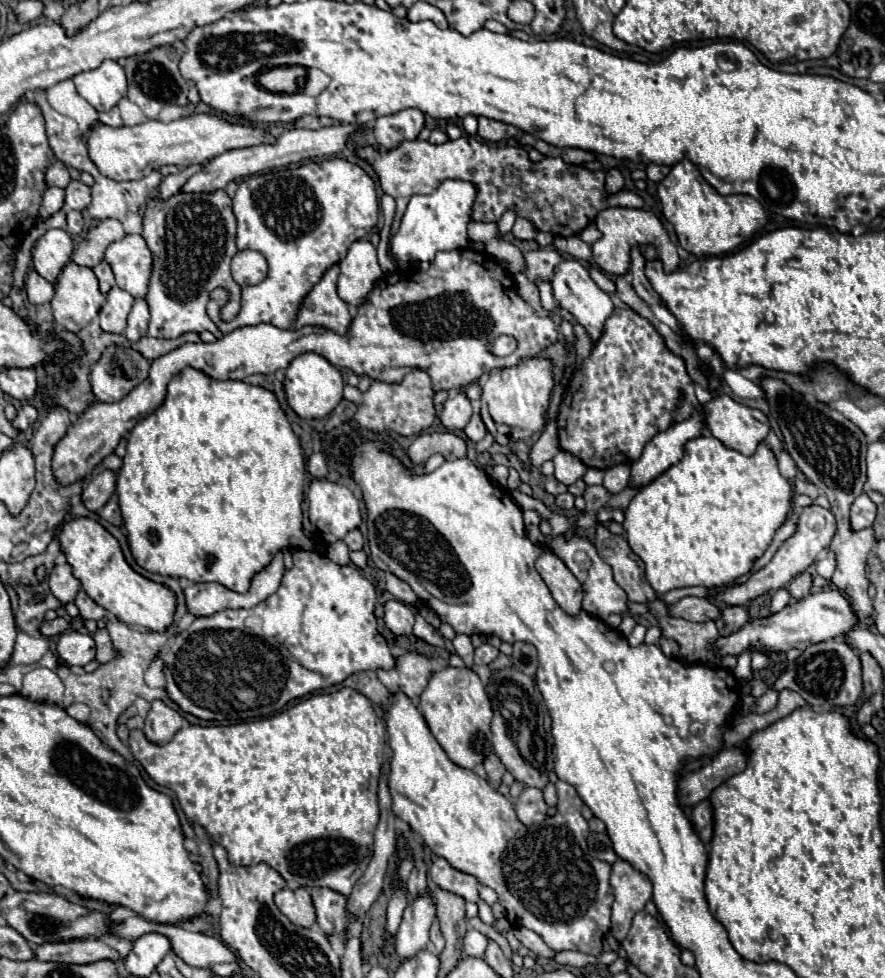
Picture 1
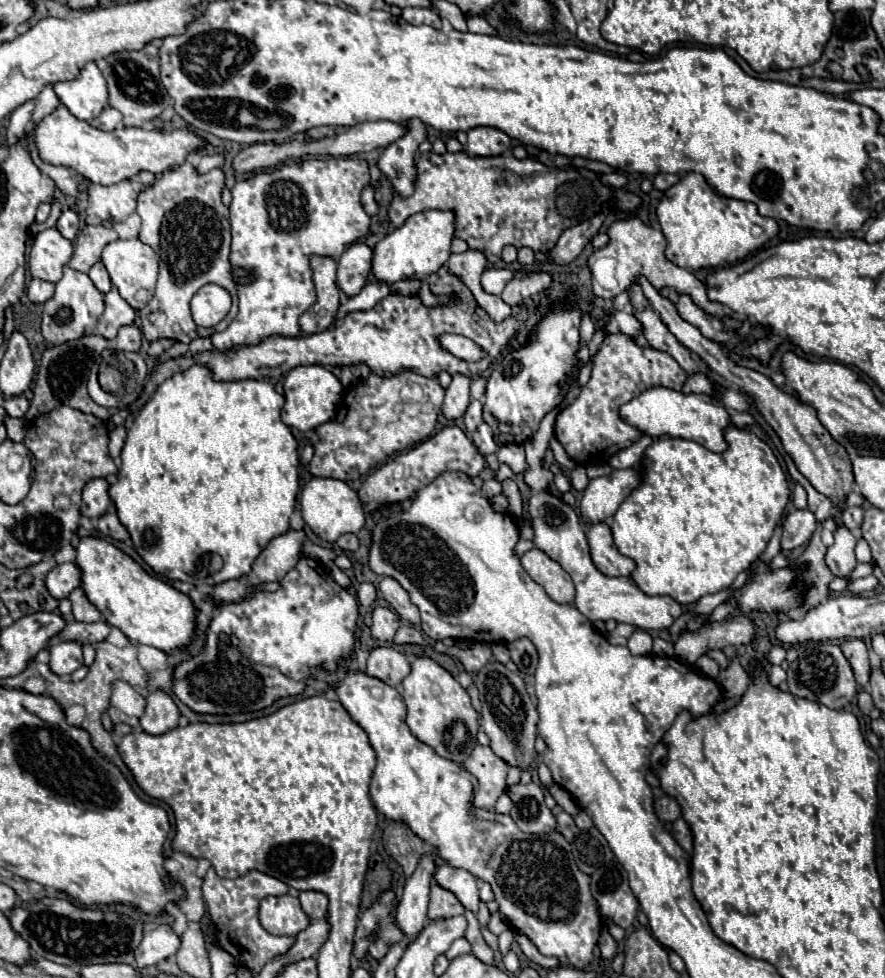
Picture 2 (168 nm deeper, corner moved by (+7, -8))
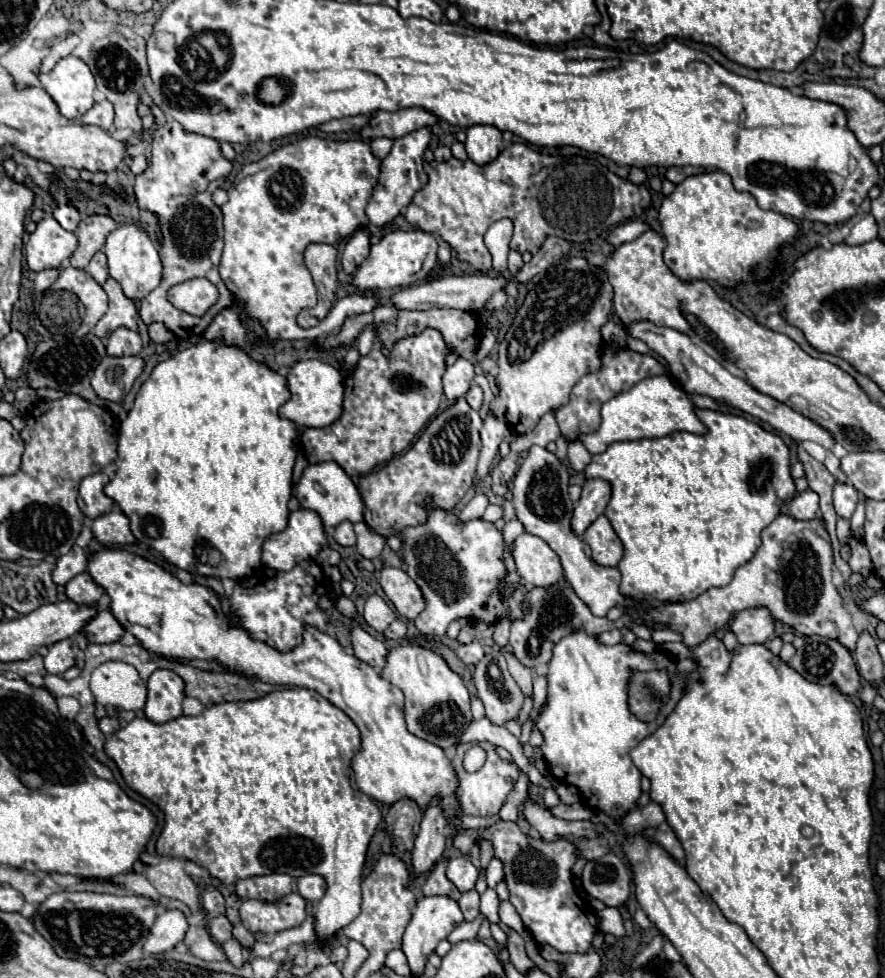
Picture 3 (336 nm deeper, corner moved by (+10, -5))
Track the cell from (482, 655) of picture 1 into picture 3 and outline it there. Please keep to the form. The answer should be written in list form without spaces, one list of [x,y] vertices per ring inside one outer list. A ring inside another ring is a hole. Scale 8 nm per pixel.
[[[470,643],[470,645],[460,645],[456,649],[458,657],[466,663],[466,665],[476,665],[480,661],[480,657],[484,657],[484,651],[482,651],[482,645],[480,643]]]

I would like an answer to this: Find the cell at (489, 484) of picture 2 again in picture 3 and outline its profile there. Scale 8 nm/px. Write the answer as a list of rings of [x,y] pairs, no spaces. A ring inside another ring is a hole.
[[[476,493],[474,499],[460,511],[458,523],[466,523],[470,519],[480,519],[484,515],[484,509],[488,507],[488,497],[482,493]]]

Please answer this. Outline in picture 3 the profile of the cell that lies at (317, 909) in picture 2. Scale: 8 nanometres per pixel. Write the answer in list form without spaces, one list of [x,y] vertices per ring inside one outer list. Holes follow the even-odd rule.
[[[314,873],[304,875],[304,877],[298,877],[298,879],[296,879],[296,885],[298,885],[298,893],[300,893],[304,899],[308,899],[310,903],[314,903],[314,905],[322,899],[322,895],[324,895],[324,891],[326,891],[326,881],[324,881],[324,877],[314,875]]]

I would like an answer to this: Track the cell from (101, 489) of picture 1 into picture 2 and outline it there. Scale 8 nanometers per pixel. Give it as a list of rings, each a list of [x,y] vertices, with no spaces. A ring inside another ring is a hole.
[[[105,478],[89,480],[83,488],[83,502],[81,502],[81,514],[87,518],[99,518],[107,506],[111,504],[111,498],[107,494],[109,484]]]

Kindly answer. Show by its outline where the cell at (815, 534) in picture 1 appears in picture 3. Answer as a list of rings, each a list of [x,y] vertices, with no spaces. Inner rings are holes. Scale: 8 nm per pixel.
[[[806,489],[802,493],[798,493],[792,501],[790,501],[790,515],[802,521],[808,521],[812,517],[818,515],[818,493]]]

